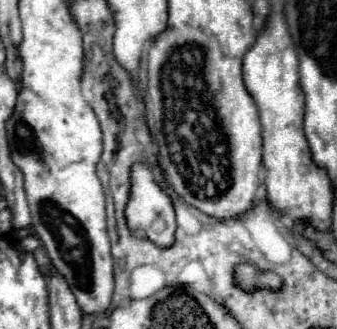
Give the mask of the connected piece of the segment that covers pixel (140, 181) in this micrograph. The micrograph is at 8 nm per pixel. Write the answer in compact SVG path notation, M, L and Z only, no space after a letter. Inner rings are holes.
M135 163L131 167L131 191L129 191L129 201L125 205L125 219L127 219L127 227L129 231L145 231L143 235L167 249L173 245L175 241L175 229L177 229L177 223L175 223L175 211L173 211L173 203L171 203L171 197L159 187L159 183L155 181L155 175L153 175L153 169L149 167L149 163ZM155 221L163 221L163 227L159 229L153 229L153 223Z

